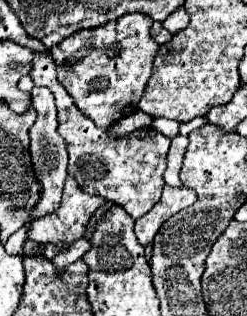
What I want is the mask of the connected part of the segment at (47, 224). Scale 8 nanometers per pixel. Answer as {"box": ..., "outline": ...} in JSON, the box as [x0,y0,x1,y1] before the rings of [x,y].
{"box":[28,178,104,246],"outline":[[[66,178],[64,194],[60,206],[42,218],[36,218],[28,228],[28,240],[34,242],[50,242],[50,244],[64,244],[70,246],[74,240],[84,236],[86,222],[90,214],[102,204],[104,200],[98,196],[90,196],[80,190],[74,178]]]}

